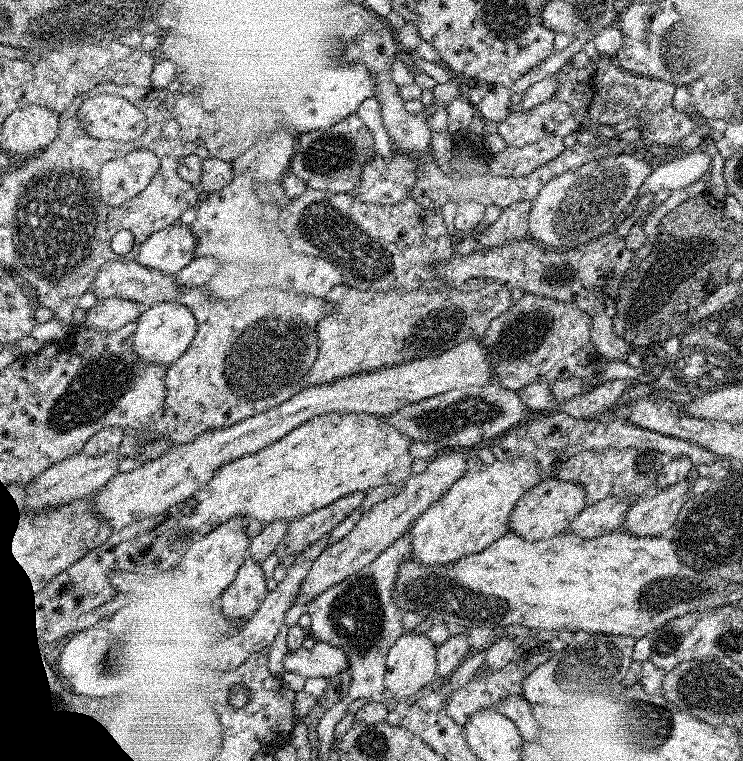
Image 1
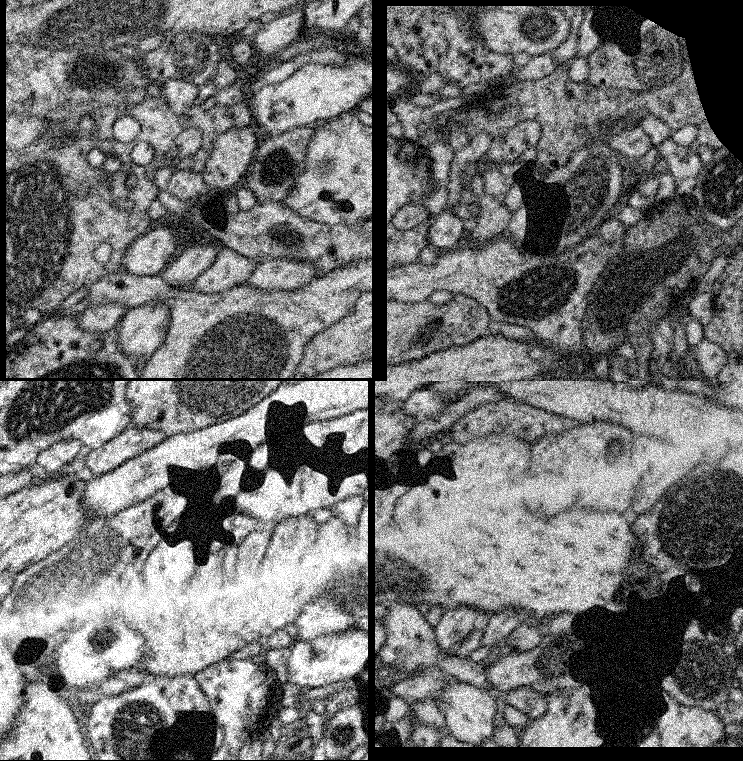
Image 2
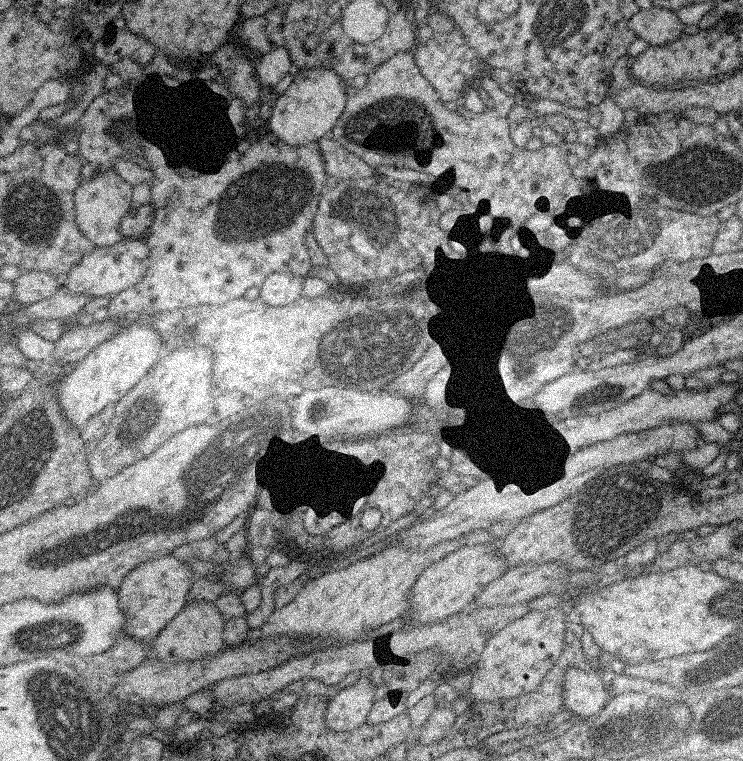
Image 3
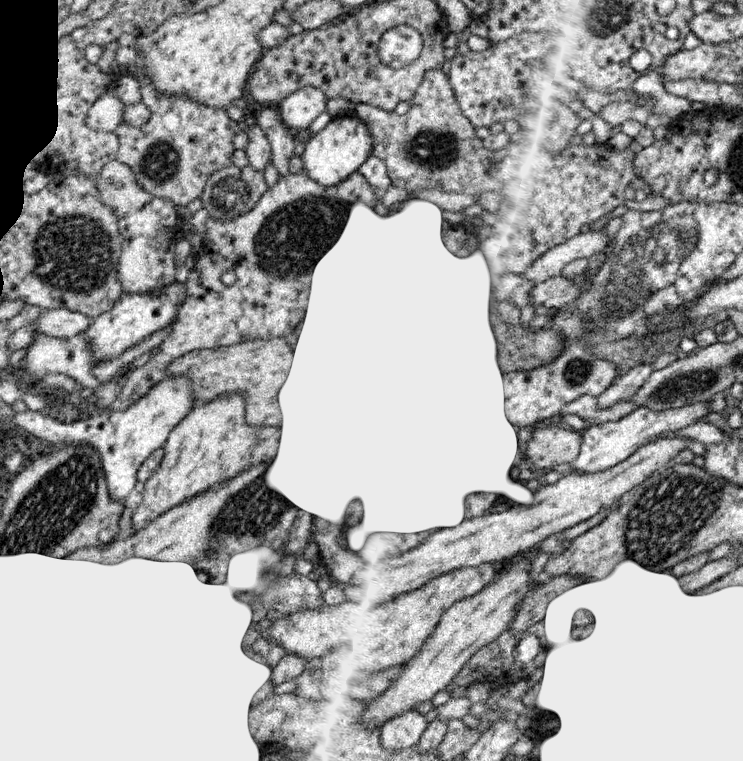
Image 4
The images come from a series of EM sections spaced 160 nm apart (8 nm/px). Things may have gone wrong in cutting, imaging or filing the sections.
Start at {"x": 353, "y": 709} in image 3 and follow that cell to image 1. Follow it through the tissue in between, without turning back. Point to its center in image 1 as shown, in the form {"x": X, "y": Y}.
{"x": 411, "y": 663}

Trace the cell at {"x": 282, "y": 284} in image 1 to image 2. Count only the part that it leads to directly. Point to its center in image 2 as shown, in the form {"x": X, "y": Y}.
{"x": 280, "y": 275}

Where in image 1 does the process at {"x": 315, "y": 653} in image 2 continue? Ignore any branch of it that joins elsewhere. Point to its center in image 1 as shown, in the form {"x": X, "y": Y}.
{"x": 324, "y": 661}

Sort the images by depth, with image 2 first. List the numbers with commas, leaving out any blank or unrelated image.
2, 1, 3, 4

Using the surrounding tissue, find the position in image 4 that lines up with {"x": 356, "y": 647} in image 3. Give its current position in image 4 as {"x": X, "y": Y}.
{"x": 422, "y": 653}

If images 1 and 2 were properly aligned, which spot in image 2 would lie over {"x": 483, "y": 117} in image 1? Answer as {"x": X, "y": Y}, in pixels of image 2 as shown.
{"x": 452, "y": 135}

